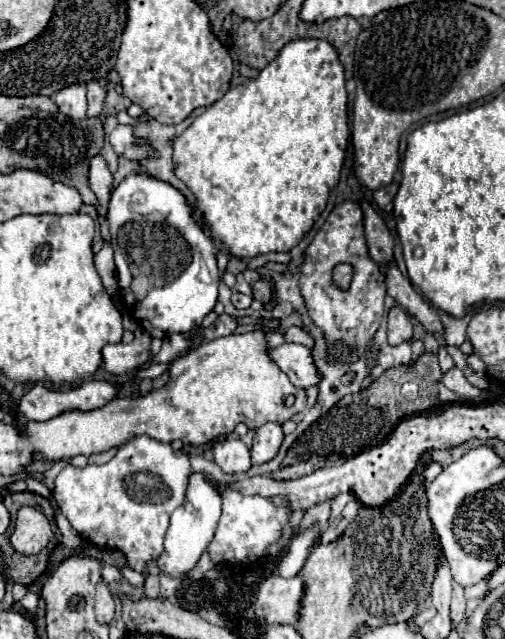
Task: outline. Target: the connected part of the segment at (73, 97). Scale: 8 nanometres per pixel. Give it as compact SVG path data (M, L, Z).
M76 83L76 85L64 87L52 99L58 105L60 113L68 115L70 119L86 119L88 103L86 103L86 87L84 85Z

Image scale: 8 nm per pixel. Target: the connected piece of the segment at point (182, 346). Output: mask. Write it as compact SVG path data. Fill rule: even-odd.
M172 333L164 339L164 345L158 355L152 357L152 363L172 363L176 357L184 355L190 347L190 339L186 339L182 333Z

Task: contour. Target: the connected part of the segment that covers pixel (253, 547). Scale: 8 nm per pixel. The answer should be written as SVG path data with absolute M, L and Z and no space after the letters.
M228 489L222 494L222 515L214 535L214 541L208 547L212 561L230 561L230 563L254 563L260 559L270 543L276 543L280 529L290 517L290 507L286 499L274 497L246 497L238 491Z

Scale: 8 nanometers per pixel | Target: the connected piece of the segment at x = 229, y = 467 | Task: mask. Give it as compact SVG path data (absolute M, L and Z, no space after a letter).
M224 439L214 445L214 461L224 473L244 473L250 469L250 451L240 439Z

